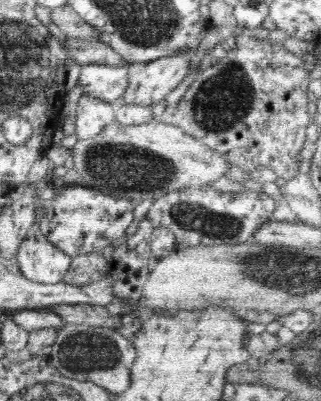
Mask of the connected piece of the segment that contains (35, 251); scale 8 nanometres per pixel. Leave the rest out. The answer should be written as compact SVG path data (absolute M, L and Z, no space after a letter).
M35 223L22 241L16 258L26 279L48 285L62 282L71 266L71 257L50 243Z

